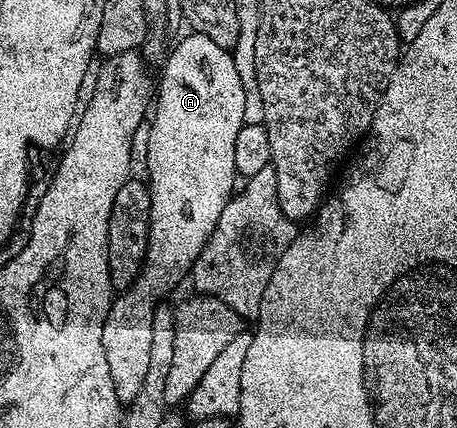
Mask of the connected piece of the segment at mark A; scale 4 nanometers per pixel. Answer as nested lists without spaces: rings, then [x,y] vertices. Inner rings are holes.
[[[187,33],[170,51],[171,48],[162,60],[159,96],[154,96],[153,114],[146,128],[145,179],[151,189],[147,252],[134,285],[112,298],[101,333],[109,377],[113,377],[113,393],[124,405],[137,397],[149,370],[153,313],[175,283],[190,276],[191,267],[205,249],[213,229],[217,229],[221,209],[225,209],[237,187],[233,148],[244,125],[245,89],[241,89],[234,54],[209,41],[209,37],[194,33]]]

